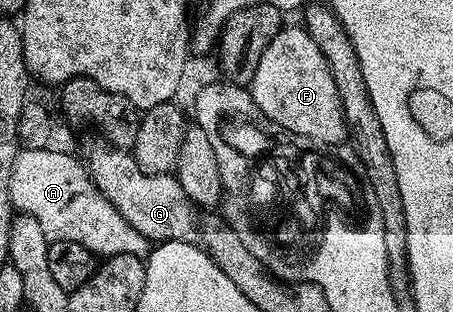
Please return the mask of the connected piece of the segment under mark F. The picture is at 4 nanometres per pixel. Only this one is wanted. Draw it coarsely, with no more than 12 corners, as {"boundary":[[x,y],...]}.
{"boundary":[[281,26],[250,90],[317,145],[345,142],[338,85],[303,26]]}

